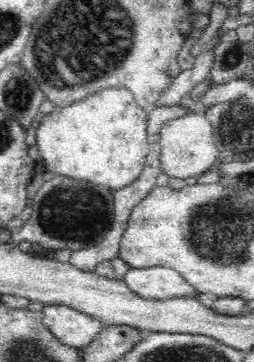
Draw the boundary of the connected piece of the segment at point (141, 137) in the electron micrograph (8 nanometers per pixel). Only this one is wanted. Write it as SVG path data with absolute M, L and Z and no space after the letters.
M105 89L71 106L56 107L53 113L47 114L36 129L37 147L45 161L48 176L61 175L75 180L87 180L116 191L131 184L144 169L149 151L147 124L148 113L136 104L136 99L129 90Z

